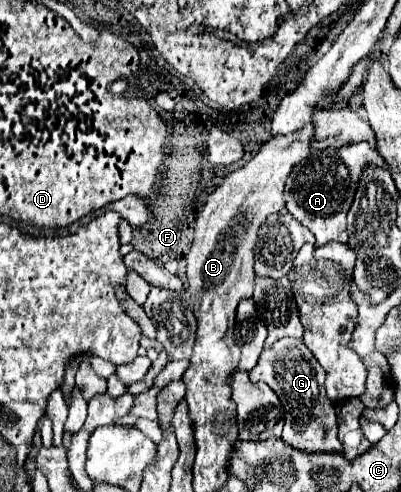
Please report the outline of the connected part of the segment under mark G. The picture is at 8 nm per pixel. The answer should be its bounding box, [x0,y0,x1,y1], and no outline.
[248,339,342,451]

